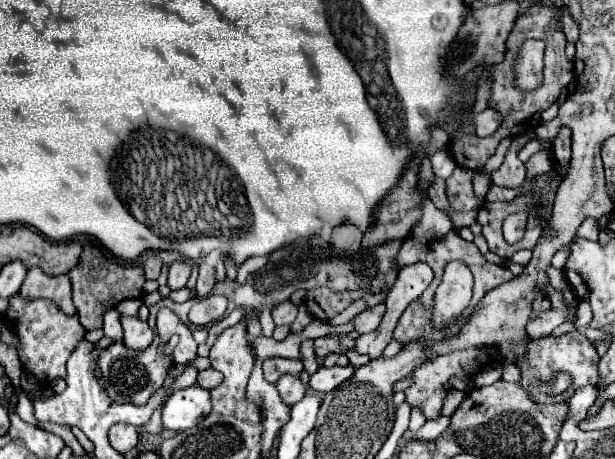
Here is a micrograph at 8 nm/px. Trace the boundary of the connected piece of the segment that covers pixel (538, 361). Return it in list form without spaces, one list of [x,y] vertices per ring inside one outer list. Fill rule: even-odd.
[[[577,331],[565,333],[565,335],[561,335],[561,337],[549,335],[549,337],[531,341],[529,347],[527,347],[527,359],[523,359],[523,361],[517,363],[519,369],[521,369],[521,373],[523,373],[521,385],[523,385],[523,389],[529,391],[531,399],[537,401],[537,403],[543,403],[543,397],[547,397],[545,403],[561,403],[561,401],[567,401],[567,399],[573,395],[575,389],[579,389],[579,387],[583,387],[583,385],[587,385],[587,383],[591,383],[591,385],[597,385],[597,383],[599,383],[599,371],[597,371],[599,355],[597,355],[593,343],[589,343],[589,341],[587,341],[583,335],[579,335]],[[527,359],[529,359],[529,363],[527,363]],[[559,371],[569,373],[571,379],[573,379],[571,389],[569,389],[567,393],[561,393],[561,395],[549,395],[549,393],[545,391],[547,387],[543,387],[543,389],[539,389],[539,391],[531,391],[531,389],[529,389],[527,383],[529,383],[531,377],[537,377],[537,379],[541,379],[543,383],[547,383],[547,381],[551,379],[551,373],[559,373]]]

